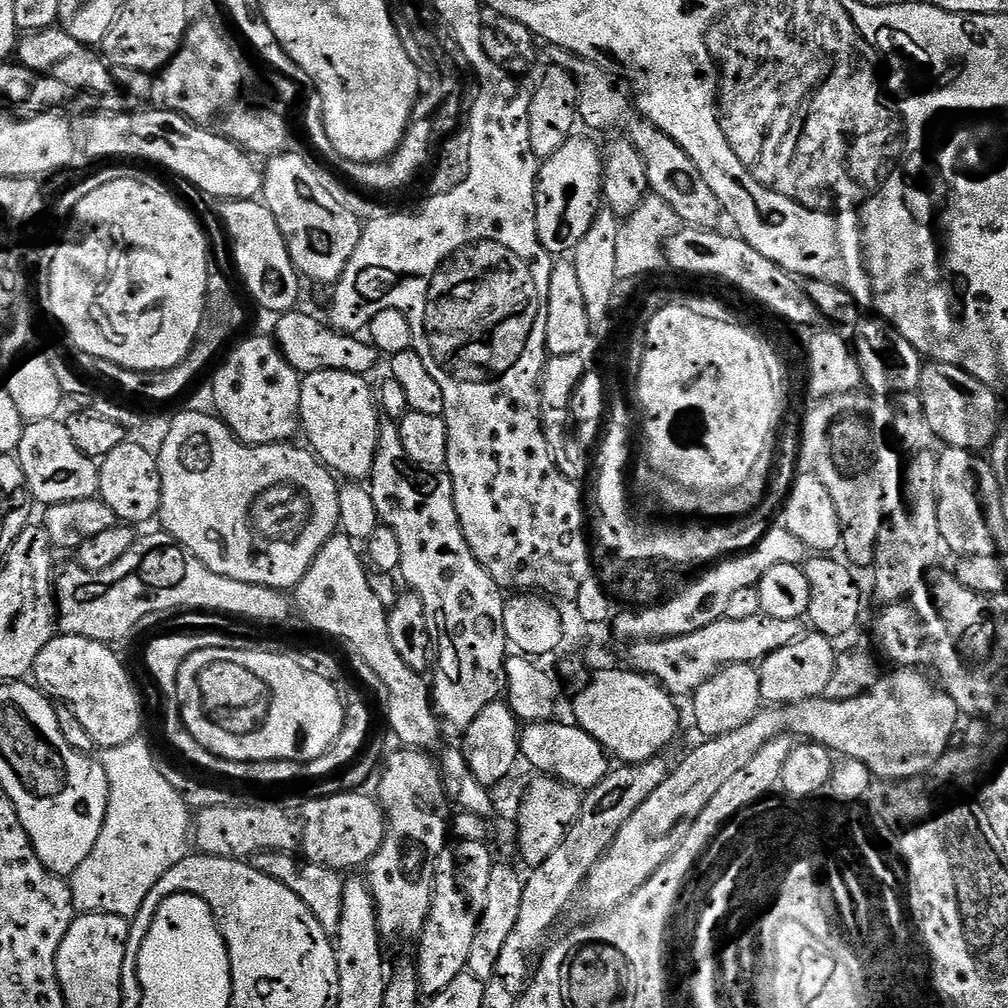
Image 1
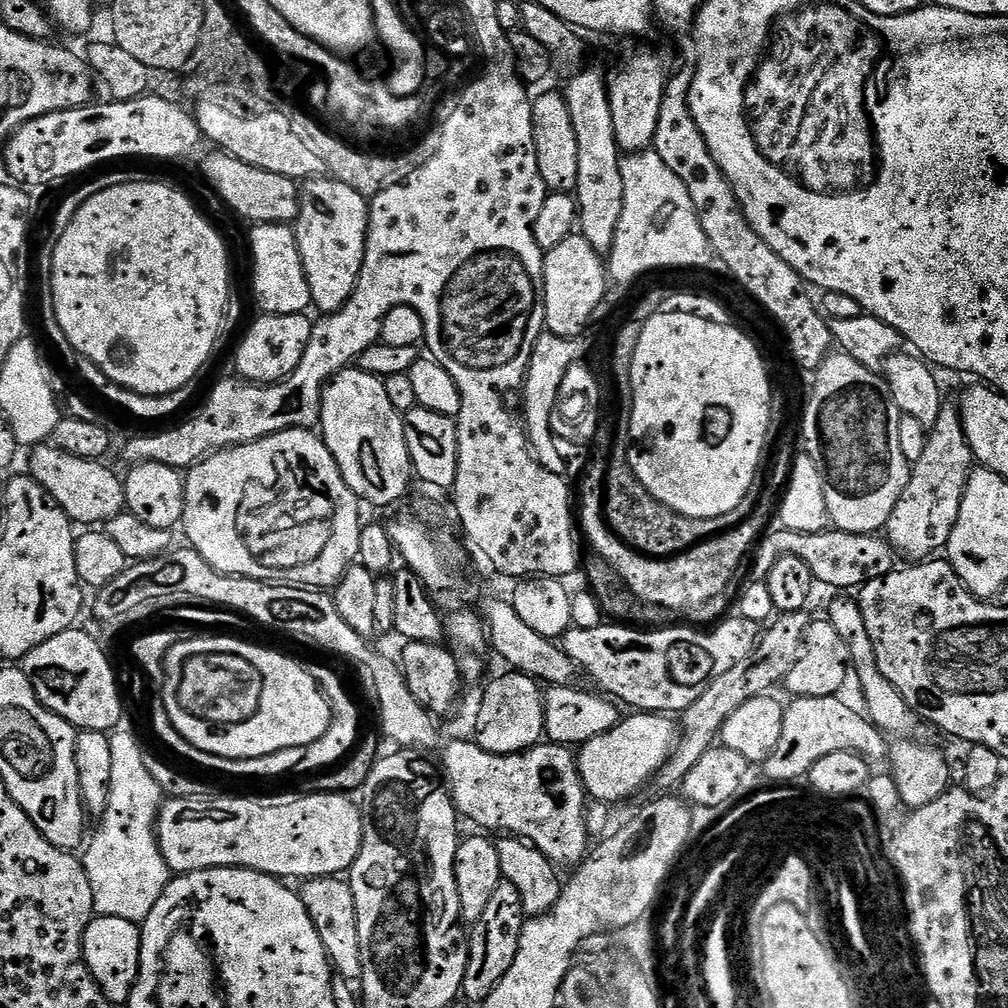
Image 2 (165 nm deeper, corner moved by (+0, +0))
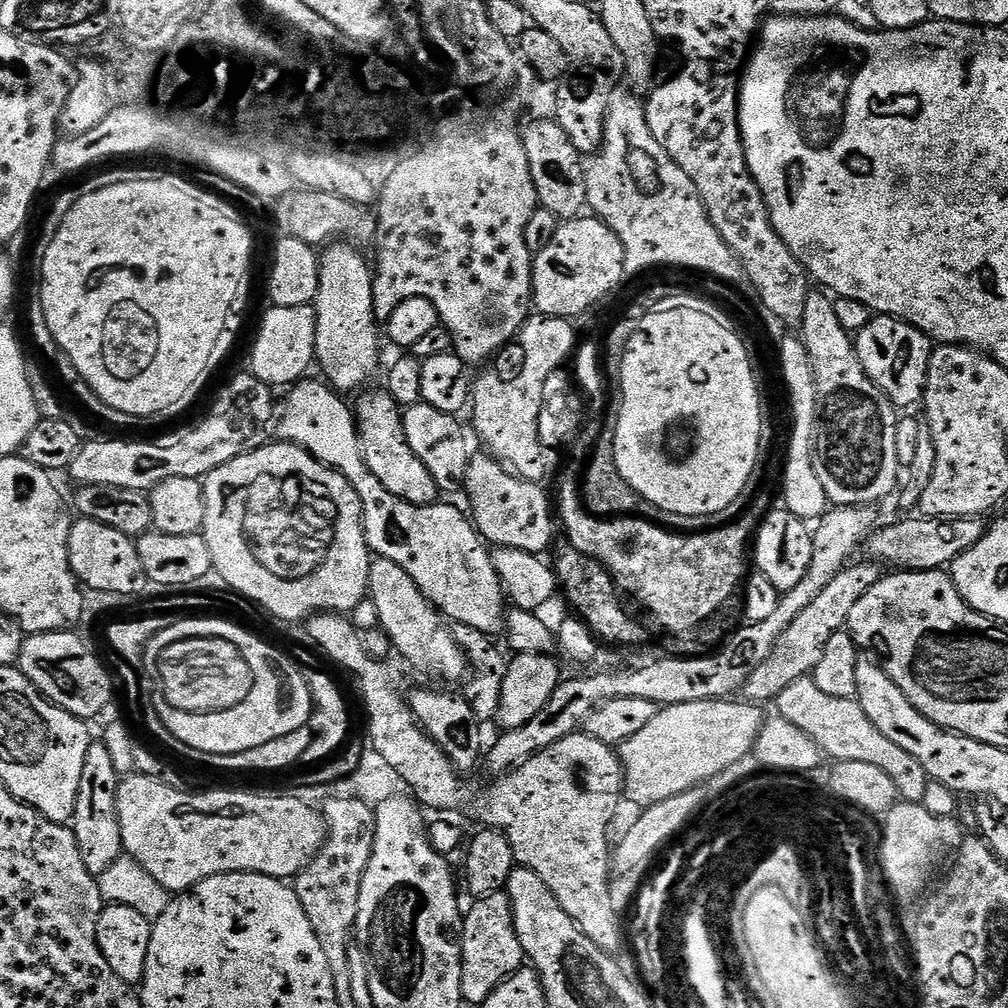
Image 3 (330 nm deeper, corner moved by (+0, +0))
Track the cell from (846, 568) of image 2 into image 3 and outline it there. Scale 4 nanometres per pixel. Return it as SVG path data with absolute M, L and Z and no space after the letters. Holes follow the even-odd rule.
M957 516L951 518L920 518L924 520L900 520L897 524L877 527L866 541L866 552L873 561L885 565L896 564L900 570L923 570L935 572L947 569L970 546L983 538L985 521L979 516Z

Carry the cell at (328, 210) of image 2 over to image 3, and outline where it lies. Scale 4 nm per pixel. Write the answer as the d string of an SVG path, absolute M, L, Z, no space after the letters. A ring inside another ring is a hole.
M332 242L323 249L318 294L314 301L316 360L324 367L327 383L344 394L363 389L364 380L370 379L380 368L382 328L376 325L378 317L372 289L374 268L369 261L368 264L364 261L363 254L356 248L359 247L352 242Z

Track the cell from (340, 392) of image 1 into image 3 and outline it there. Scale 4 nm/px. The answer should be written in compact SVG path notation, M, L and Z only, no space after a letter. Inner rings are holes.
M383 387L373 392L364 390L355 397L354 411L356 423L360 426L360 441L364 457L378 480L392 494L411 504L435 504L441 495L439 485L430 474L430 470L422 464L422 458L414 454L404 429L402 409Z

